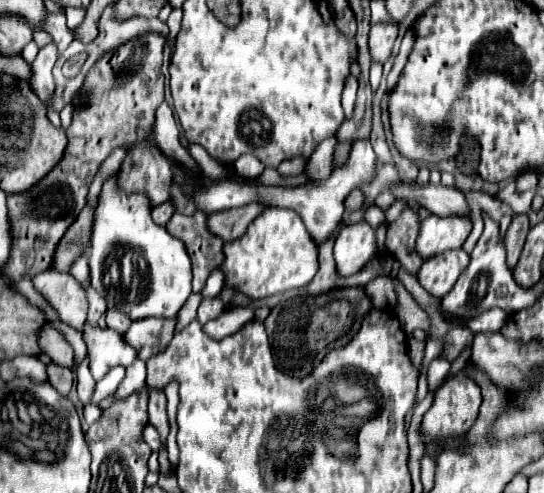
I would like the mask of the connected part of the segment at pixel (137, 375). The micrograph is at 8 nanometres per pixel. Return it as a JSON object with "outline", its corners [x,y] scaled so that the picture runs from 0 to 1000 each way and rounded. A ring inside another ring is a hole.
{"outline":[[[250,726],[239,742],[232,742],[232,763],[228,763],[228,771],[221,775],[217,791],[213,791],[206,803],[191,807],[191,811],[180,819],[180,828],[184,828],[184,832],[195,832],[202,819],[210,819],[210,815],[239,803],[246,791],[265,787],[265,783],[268,783],[268,763],[268,736]]]}

